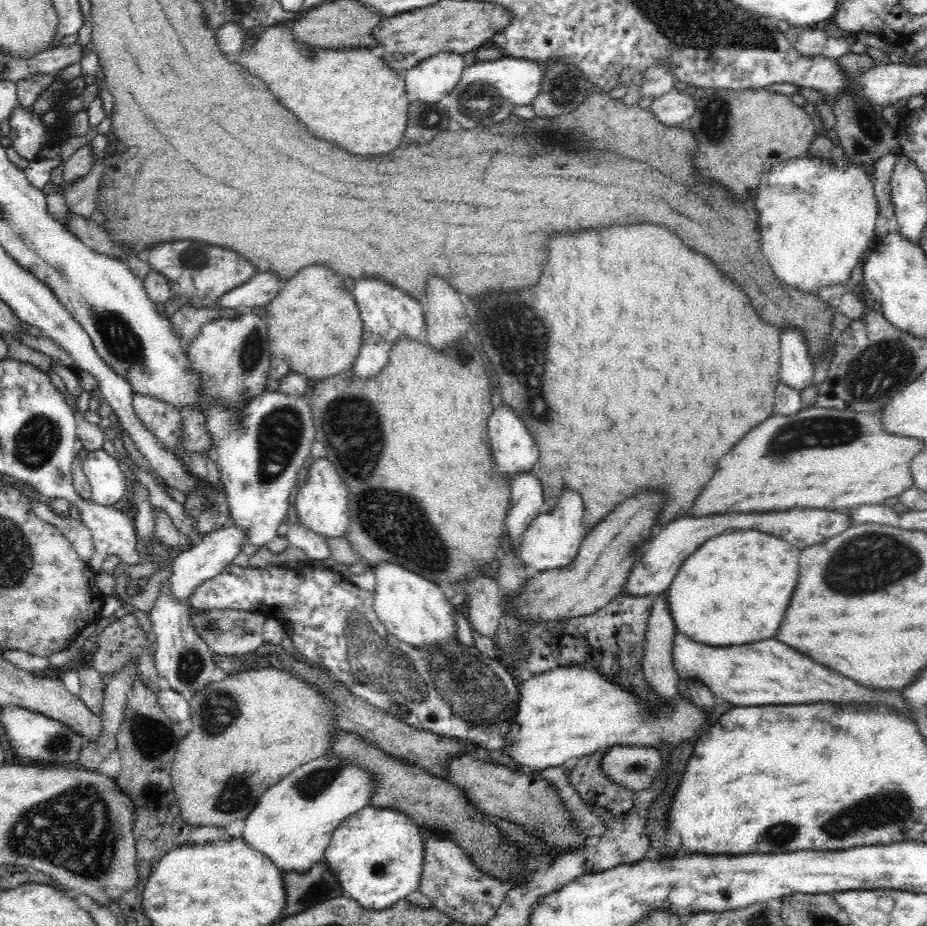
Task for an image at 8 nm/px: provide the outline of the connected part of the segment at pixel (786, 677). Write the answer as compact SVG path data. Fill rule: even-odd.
M676 630L673 640L674 670L684 682L698 680L708 686L718 698L734 706L764 706L764 704L814 704L814 702L886 702L904 715L909 710L898 692L872 692L838 672L812 662L790 646L778 640L760 640L756 644L712 648L688 640Z

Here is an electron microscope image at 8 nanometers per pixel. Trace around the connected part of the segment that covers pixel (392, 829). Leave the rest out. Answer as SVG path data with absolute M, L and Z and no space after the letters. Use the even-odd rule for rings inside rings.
M368 805L347 816L334 830L323 858L331 873L337 878L345 897L356 900L365 909L384 910L411 892L419 890L423 871L422 828L410 817L390 808Z

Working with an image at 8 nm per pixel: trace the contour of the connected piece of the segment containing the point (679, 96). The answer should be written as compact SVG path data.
M674 87L666 94L655 98L650 110L663 125L680 126L682 122L688 122L688 119L693 116L696 104L692 95L678 91Z

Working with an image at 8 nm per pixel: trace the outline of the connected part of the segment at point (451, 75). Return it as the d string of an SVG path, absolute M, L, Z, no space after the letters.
M446 52L422 60L402 74L408 100L438 102L446 99L458 85L468 63L468 56Z

